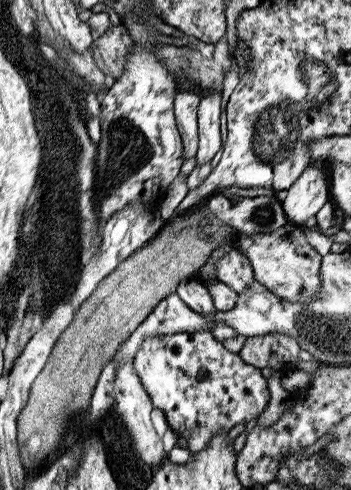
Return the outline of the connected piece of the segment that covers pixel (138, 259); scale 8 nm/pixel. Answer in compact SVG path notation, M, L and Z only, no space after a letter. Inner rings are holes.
M201 204L191 212L165 222L151 242L123 260L97 284L93 294L75 312L73 322L57 338L45 368L31 384L25 408L17 416L17 444L27 474L37 470L35 456L47 454L57 444L69 414L85 410L85 406L91 404L101 370L111 364L119 346L137 330L137 326L143 326L149 314L155 312L165 298L177 294L177 286L183 278L189 278L207 264L213 250L233 244L237 236L239 230L221 222L217 214Z

